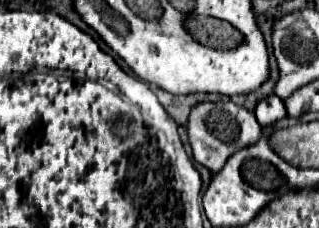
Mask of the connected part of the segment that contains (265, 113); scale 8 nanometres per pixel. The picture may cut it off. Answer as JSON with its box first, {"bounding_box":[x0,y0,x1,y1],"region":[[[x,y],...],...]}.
{"bounding_box":[255,94,287,126],"region":[[[269,94],[267,98],[259,100],[255,106],[255,118],[259,120],[261,126],[271,126],[273,122],[281,120],[283,116],[287,116],[287,112],[283,108],[283,100],[277,98],[275,94]]]}

